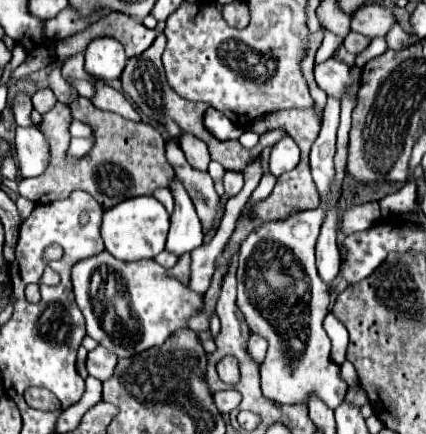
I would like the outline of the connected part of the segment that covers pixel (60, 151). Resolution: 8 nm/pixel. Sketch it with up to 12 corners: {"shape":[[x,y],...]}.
{"shape":[[66,104],[38,124],[48,168],[20,180],[34,204],[76,188],[102,208],[168,188],[162,134],[100,112],[100,136],[68,162]]}

